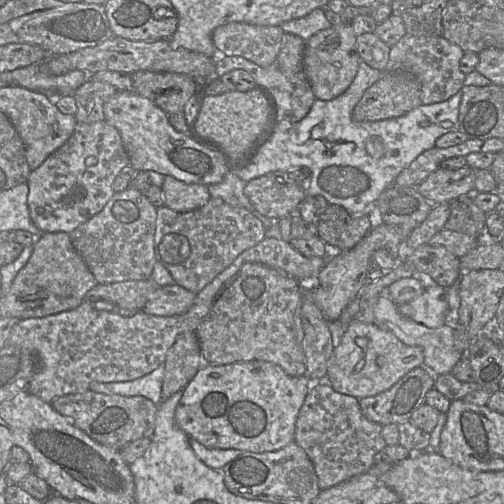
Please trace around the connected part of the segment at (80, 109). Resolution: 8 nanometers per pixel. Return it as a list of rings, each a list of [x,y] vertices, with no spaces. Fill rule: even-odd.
[[[97,80],[85,82],[73,94],[77,105],[76,121],[87,124],[103,121],[104,104],[117,92],[119,91],[107,82]]]

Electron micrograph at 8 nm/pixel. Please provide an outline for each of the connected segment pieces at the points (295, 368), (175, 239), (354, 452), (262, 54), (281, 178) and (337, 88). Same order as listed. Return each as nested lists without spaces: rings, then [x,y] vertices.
[[[246,263],[221,289],[196,335],[204,364],[224,365],[237,362],[266,361],[280,366],[288,375],[307,374],[301,323],[302,286],[289,275],[260,263]]]
[[[211,198],[204,207],[187,213],[158,208],[154,252],[156,262],[168,270],[175,284],[197,295],[240,254],[265,237],[264,225],[248,210]]]
[[[328,382],[312,387],[306,396],[296,421],[295,442],[312,461],[321,491],[367,472],[375,464],[375,455],[387,446],[382,435],[382,426],[369,421],[363,415],[359,399],[335,391]]]
[[[229,22],[213,30],[212,41],[226,56],[240,56],[258,66],[268,67],[281,50],[283,35],[280,26]]]
[[[272,172],[246,184],[246,197],[261,215],[274,220],[292,216],[306,197],[300,186],[286,172]]]
[[[351,23],[332,25],[306,41],[303,57],[305,75],[317,99],[328,101],[343,94],[355,78],[361,61],[357,52],[357,36]]]

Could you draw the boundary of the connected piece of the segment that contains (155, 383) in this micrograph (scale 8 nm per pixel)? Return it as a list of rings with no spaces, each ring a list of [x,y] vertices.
[[[163,363],[151,373],[135,380],[124,382],[92,382],[89,389],[102,394],[143,396],[159,405],[162,401],[164,376],[165,366]]]

